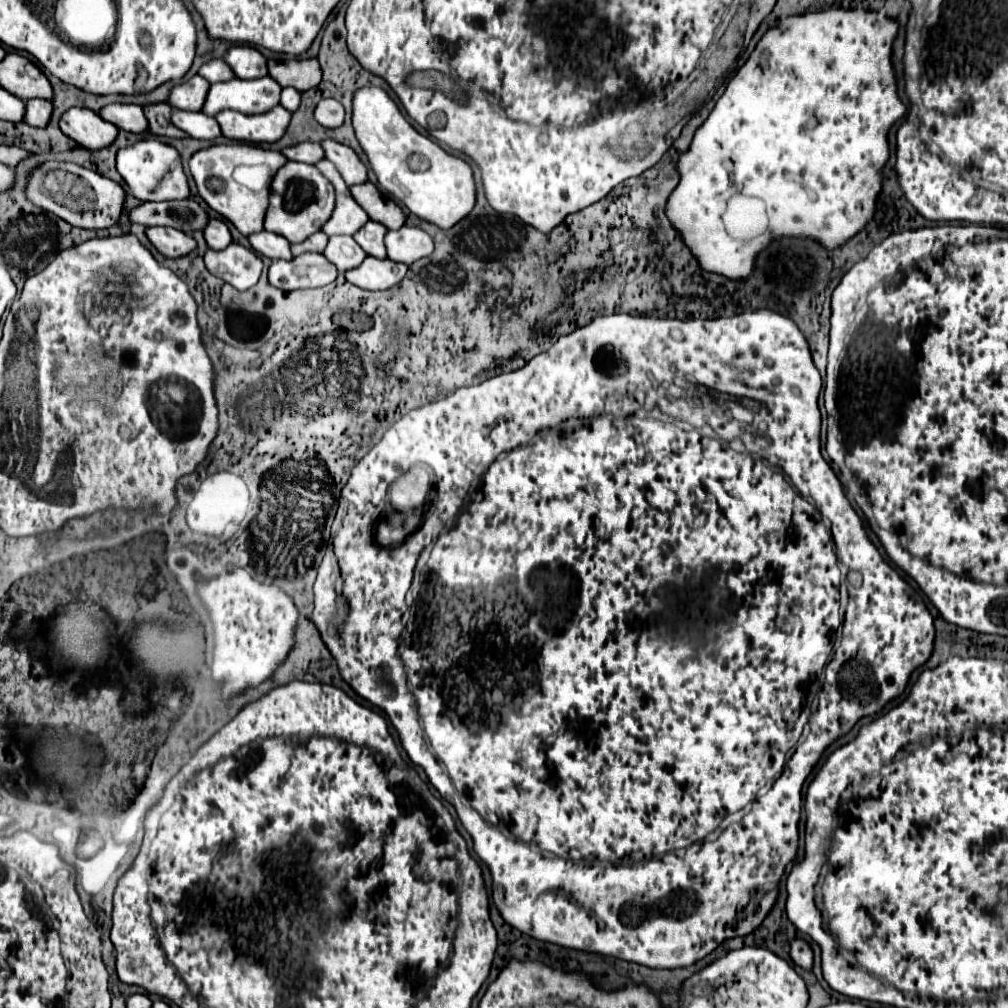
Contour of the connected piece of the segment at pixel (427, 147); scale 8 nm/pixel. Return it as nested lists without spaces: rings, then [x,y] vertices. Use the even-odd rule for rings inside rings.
[[[361,87],[357,89],[357,93],[353,93],[351,123],[381,189],[403,201],[411,213],[429,223],[435,223],[441,229],[449,229],[451,225],[467,217],[467,213],[475,205],[475,183],[471,167],[463,159],[443,151],[429,137],[419,135],[381,87]],[[411,153],[423,155],[429,161],[429,169],[411,171],[407,165]]]

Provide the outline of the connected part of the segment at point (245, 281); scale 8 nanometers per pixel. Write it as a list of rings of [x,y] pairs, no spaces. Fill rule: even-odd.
[[[231,243],[221,251],[207,249],[205,265],[215,277],[223,279],[225,283],[233,285],[239,291],[253,287],[259,281],[263,269],[261,259],[251,249],[245,249],[243,245],[237,243]]]

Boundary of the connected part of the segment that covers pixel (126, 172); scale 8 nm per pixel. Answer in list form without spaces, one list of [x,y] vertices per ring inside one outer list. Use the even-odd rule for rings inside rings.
[[[141,139],[133,145],[119,149],[117,171],[123,177],[123,181],[129,185],[131,193],[141,201],[171,201],[171,199],[189,197],[189,185],[177,149],[157,139]]]

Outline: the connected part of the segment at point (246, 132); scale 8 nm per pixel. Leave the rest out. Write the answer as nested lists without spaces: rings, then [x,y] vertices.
[[[275,105],[273,109],[257,115],[245,115],[239,111],[219,111],[215,115],[221,133],[235,141],[249,143],[275,143],[283,137],[285,127],[289,125],[291,111]]]

